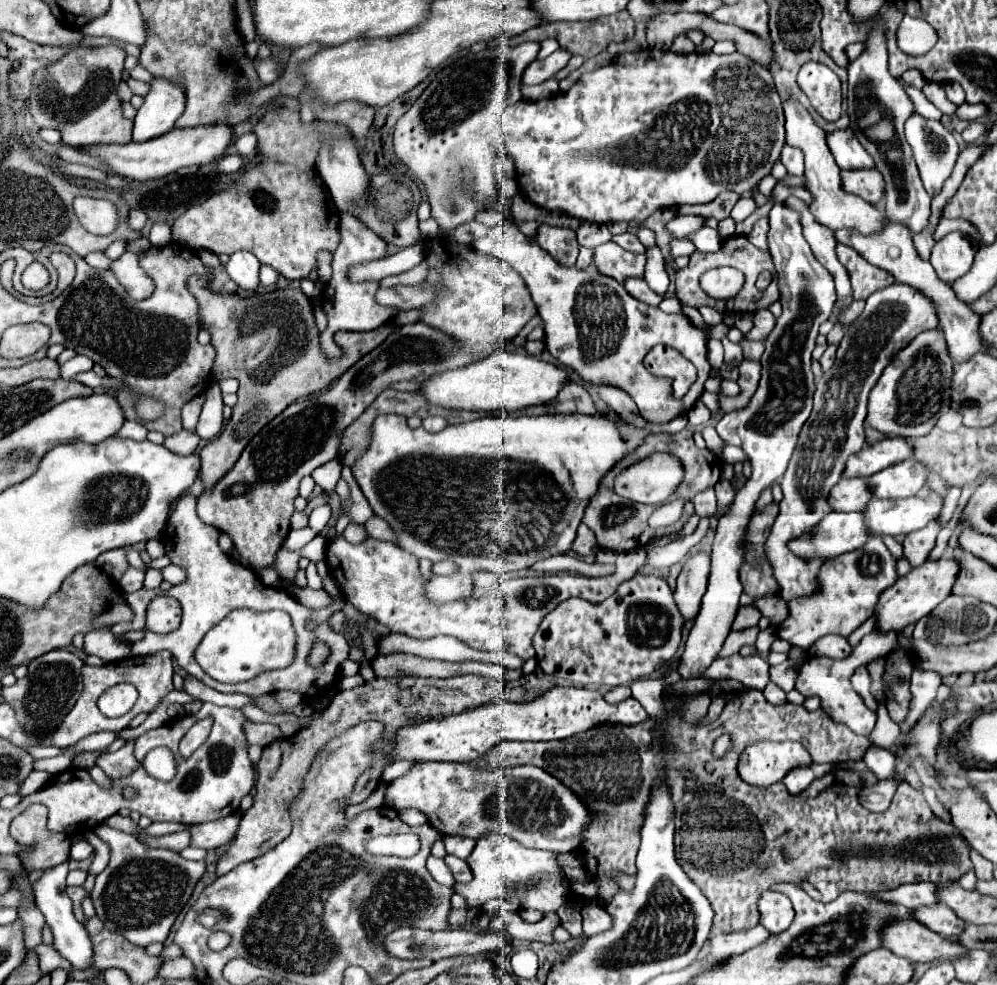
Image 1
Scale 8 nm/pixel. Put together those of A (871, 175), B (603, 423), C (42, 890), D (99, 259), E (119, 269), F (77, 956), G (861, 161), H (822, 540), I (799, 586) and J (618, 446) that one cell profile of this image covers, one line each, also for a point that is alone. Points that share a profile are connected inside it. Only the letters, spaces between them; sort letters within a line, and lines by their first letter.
A
B J
C F
D
E
G
H
I

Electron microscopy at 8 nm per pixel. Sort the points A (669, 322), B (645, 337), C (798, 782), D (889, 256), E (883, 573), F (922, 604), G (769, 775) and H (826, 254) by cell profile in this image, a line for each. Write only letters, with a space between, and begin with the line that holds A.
A B
C
D
E
F
G
H

